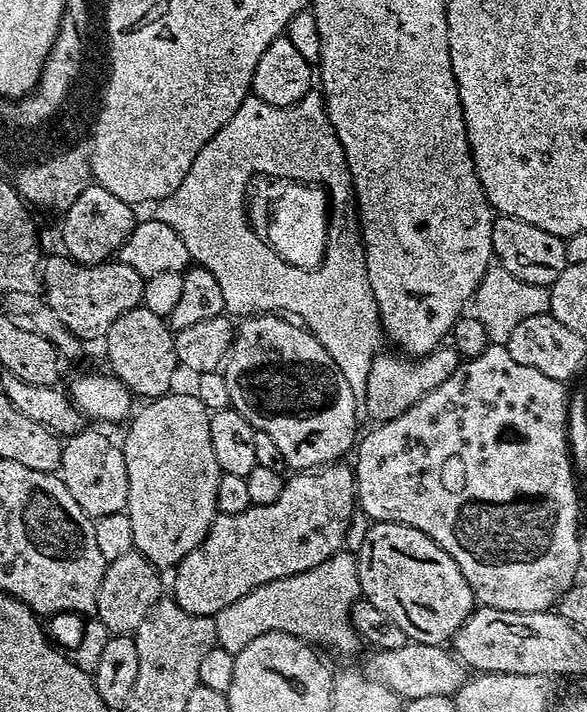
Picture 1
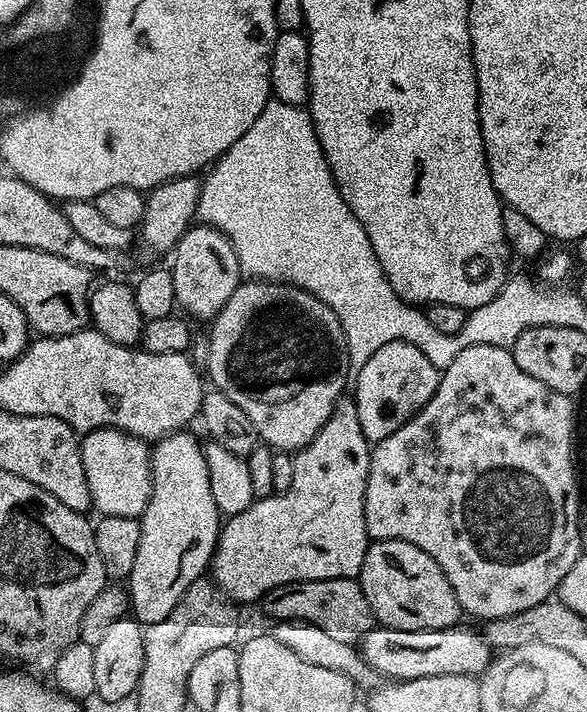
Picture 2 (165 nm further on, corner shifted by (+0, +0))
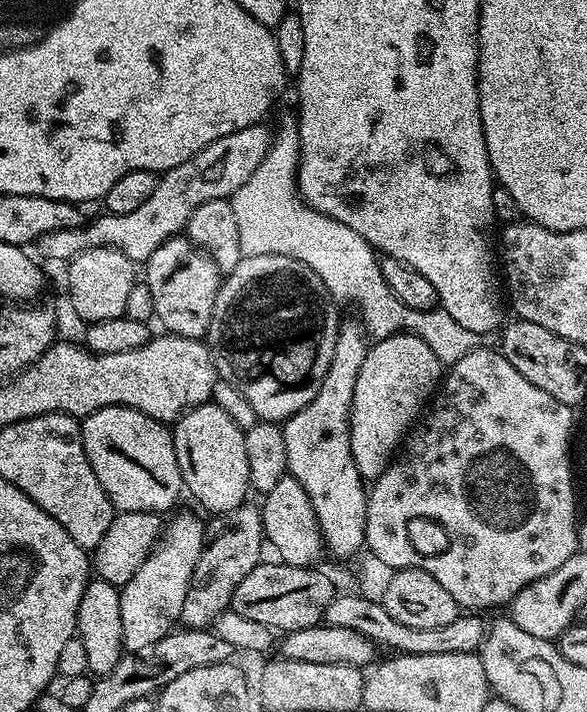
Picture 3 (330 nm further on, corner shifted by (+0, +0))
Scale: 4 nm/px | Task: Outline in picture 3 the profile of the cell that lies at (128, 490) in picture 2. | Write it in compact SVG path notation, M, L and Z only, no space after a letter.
M110 406L98 410L94 414L83 417L80 425L82 446L86 450L86 458L102 482L102 490L110 498L116 512L155 512L164 514L167 508L177 507L176 499L184 488L184 479L178 470L178 458L174 454L172 433L167 423L150 418L133 408L126 406Z

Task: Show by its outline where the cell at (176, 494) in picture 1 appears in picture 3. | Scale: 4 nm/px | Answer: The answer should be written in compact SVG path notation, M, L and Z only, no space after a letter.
M179 512L169 524L167 521L156 547L146 562L138 566L138 574L120 588L125 653L147 653L177 627L182 614L182 602L186 602L186 590L190 586L194 566L198 566L198 558L206 543L206 524L192 512Z

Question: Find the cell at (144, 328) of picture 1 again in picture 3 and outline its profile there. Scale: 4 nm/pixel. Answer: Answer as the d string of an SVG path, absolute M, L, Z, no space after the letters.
M95 248L67 261L66 268L68 268L68 300L72 303L77 318L84 320L85 325L106 322L106 318L124 315L126 302L130 299L130 290L134 290L138 283L137 261L126 258L126 254L122 254L120 248Z

